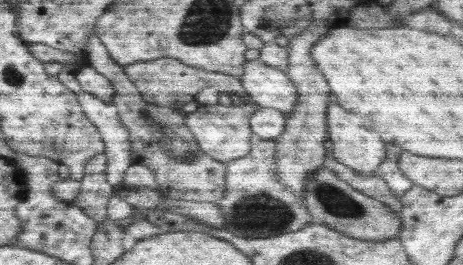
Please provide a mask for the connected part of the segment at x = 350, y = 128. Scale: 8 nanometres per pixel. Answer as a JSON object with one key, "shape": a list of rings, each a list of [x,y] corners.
{"shape":[[[331,104],[331,106],[328,106],[326,113],[327,138],[332,143],[332,155],[341,164],[361,174],[376,173],[378,166],[386,157],[383,140],[377,138],[375,132],[367,132],[367,128],[363,126],[363,120],[357,114],[339,108],[339,104]]]}

